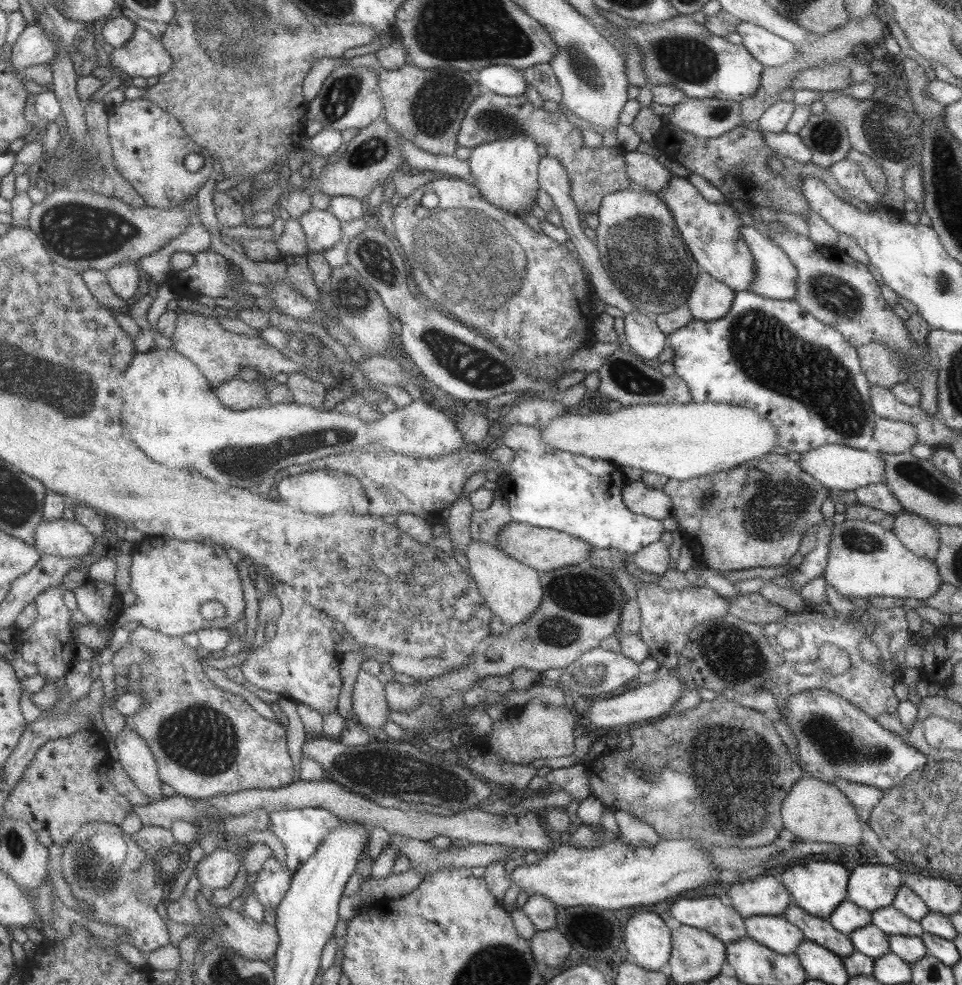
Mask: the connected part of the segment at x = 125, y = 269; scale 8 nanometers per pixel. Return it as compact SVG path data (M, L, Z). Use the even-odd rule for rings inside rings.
M135 262L116 264L103 273L115 296L129 301L137 297L137 284L139 284L141 272L138 271Z

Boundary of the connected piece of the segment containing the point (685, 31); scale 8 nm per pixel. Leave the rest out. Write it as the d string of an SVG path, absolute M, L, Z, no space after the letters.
M679 15L659 24L634 22L633 27L619 27L612 24L622 37L638 48L642 56L642 73L647 86L671 85L683 92L685 98L711 98L727 101L741 101L753 96L759 88L762 64L757 62L741 44L732 44L723 37L711 34L702 24L691 19L691 15Z

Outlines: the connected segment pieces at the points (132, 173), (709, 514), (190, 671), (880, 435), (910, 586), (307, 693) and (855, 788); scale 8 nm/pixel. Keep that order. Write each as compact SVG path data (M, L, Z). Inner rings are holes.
M137 97L119 105L106 106L107 138L112 160L120 175L138 192L150 207L169 209L196 194L213 177L214 159L207 150L188 138L181 124L153 102ZM194 153L203 158L203 166L195 172L183 167L184 157Z
M767 453L761 457L754 458L742 462L740 465L734 466L729 470L719 471L714 473L712 477L693 477L689 480L675 480L669 478L663 485L661 490L669 497L672 504L670 516L675 520L676 524L680 528L683 544L685 544L692 552L694 558L694 564L705 565L709 567L711 571L729 572L739 571L741 569L750 569L757 567L776 567L788 564L789 559L798 552L798 544L801 540L803 532L805 532L810 526L821 523L824 520L820 506L822 502L828 498L827 494L831 494L831 490L827 490L820 482L817 482L810 474L803 472L803 469L798 465L798 461L793 461L785 458L786 455L779 455L773 453Z
M138 625L135 630L130 631L128 642L131 645L139 646L144 654L144 659L138 664L139 681L137 681L139 697L143 697L143 704L141 704L141 708L139 708L135 714L129 714L129 716L124 718L126 720L125 727L132 730L133 733L137 734L139 738L146 742L146 745L149 747L157 763L160 780L171 786L175 794L190 799L206 799L215 795L236 793L249 789L274 789L287 786L289 783L293 782L293 764L291 763L291 758L287 753L287 747L285 745L285 727L277 721L259 716L259 714L257 714L245 700L237 696L237 694L225 692L225 690L217 687L211 680L207 679L207 676L203 673L201 665L199 664L200 654L198 653L198 649L186 646L179 636L166 636L165 634L160 634L155 630L140 625Z
M875 417L874 419L872 438L877 442L880 453L889 454L901 454L907 452L913 444L918 442L915 426L911 426L909 423L884 419L881 417Z
M859 519L835 521L830 528L827 545L827 566L823 570L825 583L846 599L869 597L913 598L917 601L935 594L941 579L935 562L909 552L893 531L877 522Z
M271 582L273 594L279 600L281 613L275 622L277 629L271 640L263 642L261 647L251 646L246 659L239 666L246 678L246 686L272 692L279 696L291 698L295 703L319 712L321 715L331 713L337 709L338 694L341 688L339 665L341 655L335 651L335 642L331 638L331 619L323 612L306 605L305 602L287 585L281 582Z
M836 778L833 783L855 807L858 819L866 823L871 809L884 793L884 789L862 785L859 782L849 782L845 778Z

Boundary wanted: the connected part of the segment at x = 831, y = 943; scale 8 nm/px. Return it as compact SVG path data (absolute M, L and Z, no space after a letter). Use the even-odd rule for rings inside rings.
M793 903L784 910L781 916L801 930L805 941L823 946L840 957L849 956L854 951L848 935L835 930L827 918L807 914Z

